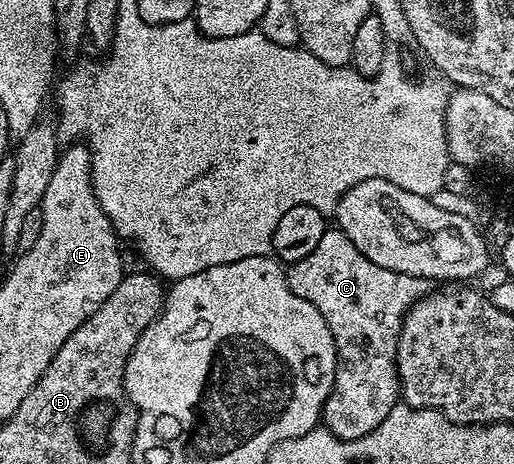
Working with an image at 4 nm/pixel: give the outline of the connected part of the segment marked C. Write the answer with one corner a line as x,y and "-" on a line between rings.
329,230
321,234
321,242
311,253
305,254
295,264
286,269
287,281
297,294
305,298
317,310
329,326
335,343
335,377
327,401
323,406
322,427
342,440
356,440
381,426
396,404
400,403
398,366
395,355
398,352
398,338
401,334
403,318
412,306
429,292
429,282
420,276
401,274
369,262
353,242
343,232

